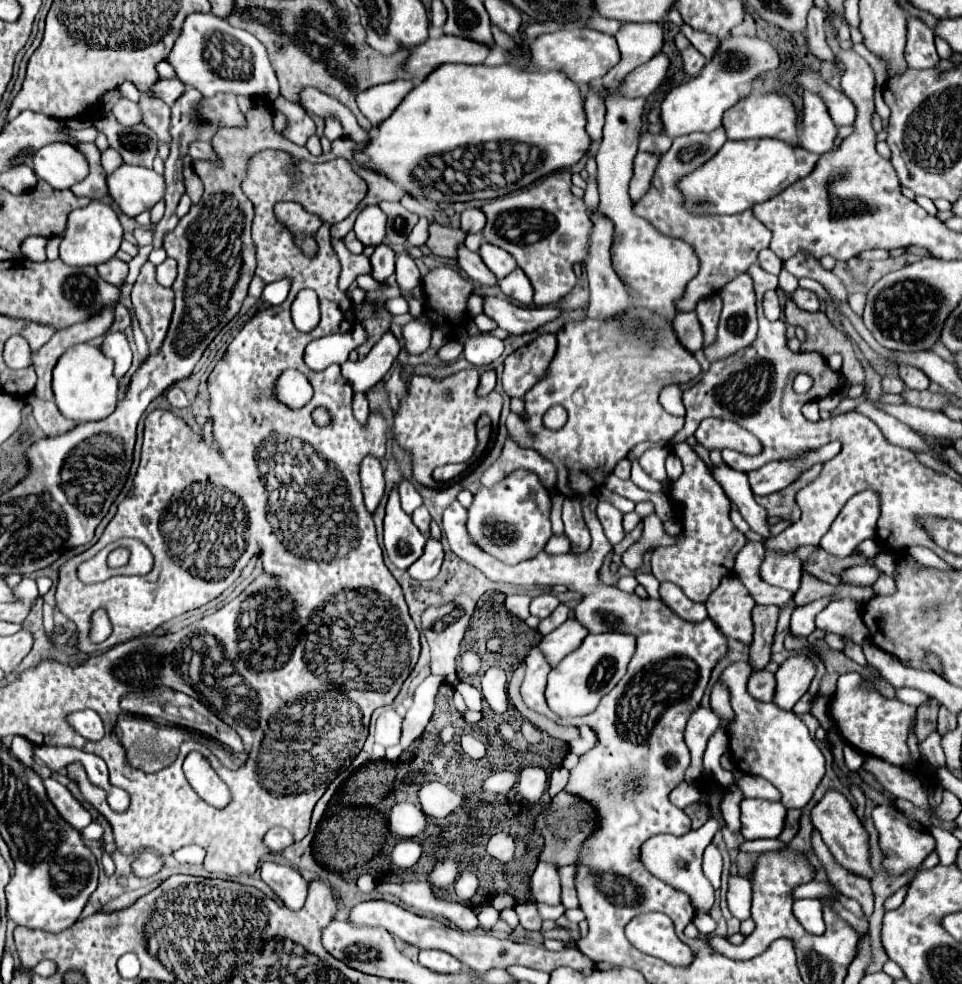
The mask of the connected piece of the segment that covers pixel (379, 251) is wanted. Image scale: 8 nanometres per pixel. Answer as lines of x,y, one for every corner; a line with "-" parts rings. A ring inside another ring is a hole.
387,243
377,245
375,253
371,255
371,267
371,275
377,281
385,281
395,271
395,251

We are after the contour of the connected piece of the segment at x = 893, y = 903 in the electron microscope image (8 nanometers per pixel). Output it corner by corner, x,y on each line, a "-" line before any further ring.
907,883
907,885
903,885
899,891
895,891
895,893
885,901
885,909
889,911
889,909
895,909
897,905
901,905
901,903
903,903
903,899
905,899
905,895
907,895
907,889
909,889
909,883

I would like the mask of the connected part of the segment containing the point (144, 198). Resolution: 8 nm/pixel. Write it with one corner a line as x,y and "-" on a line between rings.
121,165
107,175
107,189
113,203
127,217
149,211
165,193
165,181
153,169

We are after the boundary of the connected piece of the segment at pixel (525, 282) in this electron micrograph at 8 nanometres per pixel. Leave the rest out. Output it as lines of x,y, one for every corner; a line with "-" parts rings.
519,267
513,273
509,273
507,277
503,277
499,281
499,287
513,301
519,301
523,305
531,305
533,303
533,287
531,287
527,275

